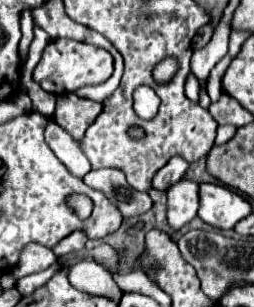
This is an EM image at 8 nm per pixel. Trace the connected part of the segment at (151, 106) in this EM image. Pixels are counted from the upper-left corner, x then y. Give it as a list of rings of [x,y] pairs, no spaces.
[[[142,85],[134,91],[134,111],[140,119],[152,119],[157,114],[159,105],[160,98],[152,88]]]

